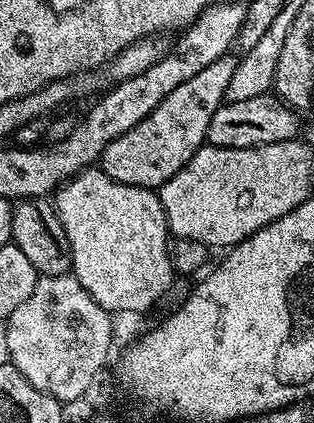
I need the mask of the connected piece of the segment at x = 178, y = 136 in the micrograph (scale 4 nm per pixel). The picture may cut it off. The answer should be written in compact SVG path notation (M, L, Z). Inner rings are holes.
M235 56L219 57L206 67L206 71L198 71L194 79L186 79L186 83L174 87L174 91L170 91L170 95L166 95L166 99L162 99L162 103L158 103L142 123L138 123L138 127L130 127L126 135L118 135L118 139L102 151L98 168L118 183L159 190L206 144L210 119L214 119L214 111L218 111L228 96L236 63Z

